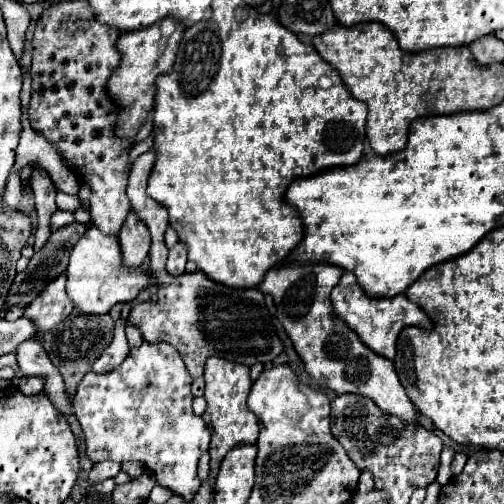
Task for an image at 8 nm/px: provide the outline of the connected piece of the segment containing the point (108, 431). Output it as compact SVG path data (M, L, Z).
M144 340L142 346L130 350L128 358L126 358L116 370L106 372L106 374L96 374L96 372L90 370L90 372L84 376L84 380L80 382L78 392L76 392L76 396L74 396L74 412L76 412L78 422L80 422L80 426L82 426L82 430L84 430L84 436L86 436L86 454L88 454L88 458L90 458L92 462L102 462L102 460L114 460L114 462L138 460L138 462L142 462L150 472L154 472L154 478L156 478L158 486L170 490L172 494L182 496L186 502L192 500L192 496L196 494L196 488L200 488L200 478L196 476L198 460L200 460L200 456L202 456L202 454L208 450L208 446L210 446L210 430L208 430L208 426L204 424L204 420L202 420L200 416L196 416L196 414L192 412L192 400L194 400L192 390L190 390L192 380L194 380L194 378L188 374L182 356L180 356L178 350L176 350L174 346L170 346L168 342L154 342L154 344L152 344L152 342L146 342L146 340Z

